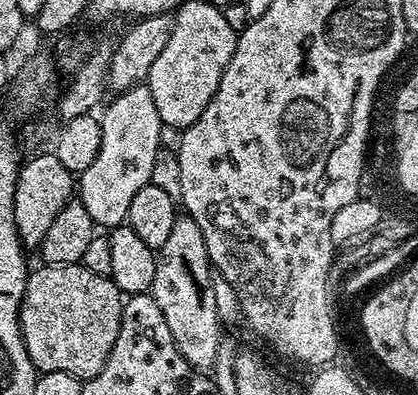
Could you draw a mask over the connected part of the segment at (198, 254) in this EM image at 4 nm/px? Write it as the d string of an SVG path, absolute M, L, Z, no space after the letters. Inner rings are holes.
M186 213L180 214L173 221L173 229L170 230L165 245L157 249L153 285L149 294L161 308L165 325L169 325L169 333L173 333L173 341L181 357L185 357L185 361L189 361L189 365L200 373L212 370L221 338L219 303L215 300L211 275L213 276L211 258L207 256L205 237L201 237L197 221L193 221Z

